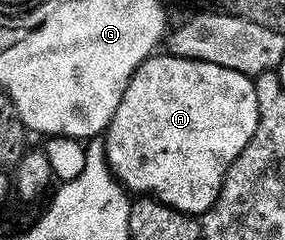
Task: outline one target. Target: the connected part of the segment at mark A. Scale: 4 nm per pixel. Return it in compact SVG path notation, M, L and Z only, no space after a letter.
M154 55L142 63L139 71L131 79L127 91L123 95L123 103L119 103L119 111L115 111L115 119L109 124L109 132L104 134L105 154L109 159L114 177L133 195L148 195L170 205L175 211L188 213L190 217L200 218L211 211L211 207L219 199L223 185L231 167L243 155L243 151L251 143L255 131L259 127L260 109L259 95L254 78L243 75L239 71L227 71L227 67L215 67L215 63L192 61L172 55Z

